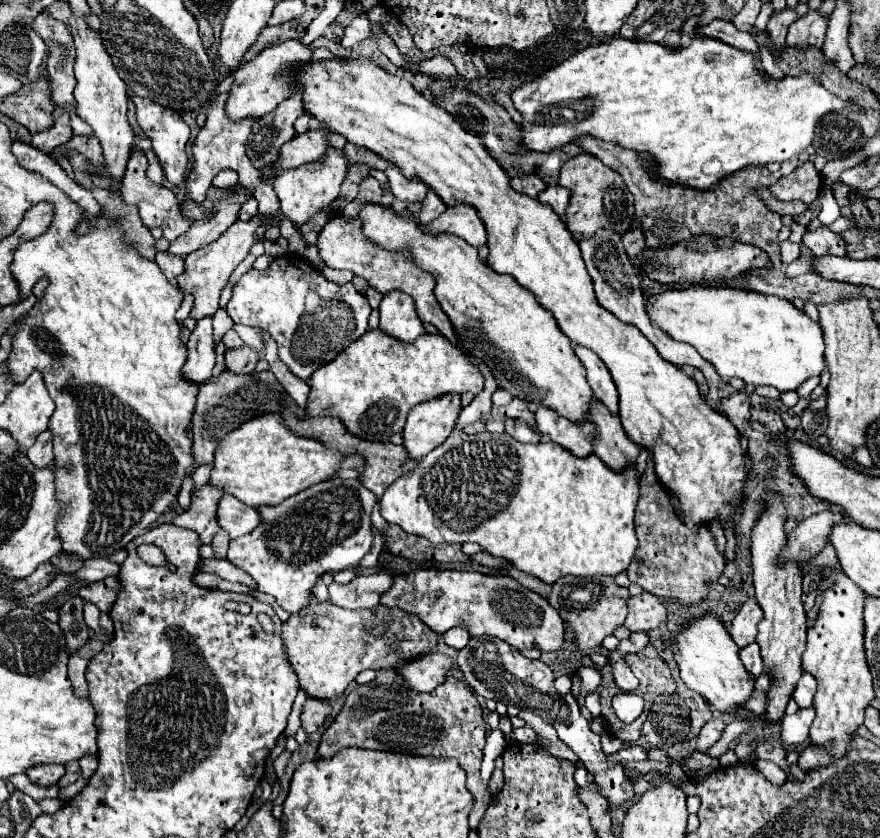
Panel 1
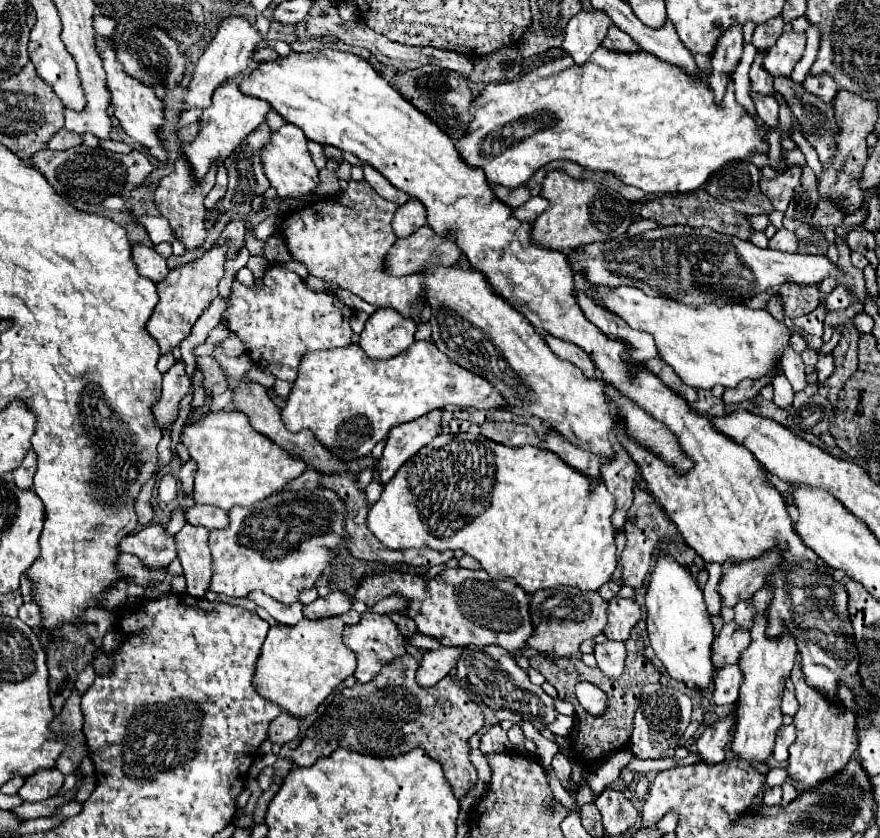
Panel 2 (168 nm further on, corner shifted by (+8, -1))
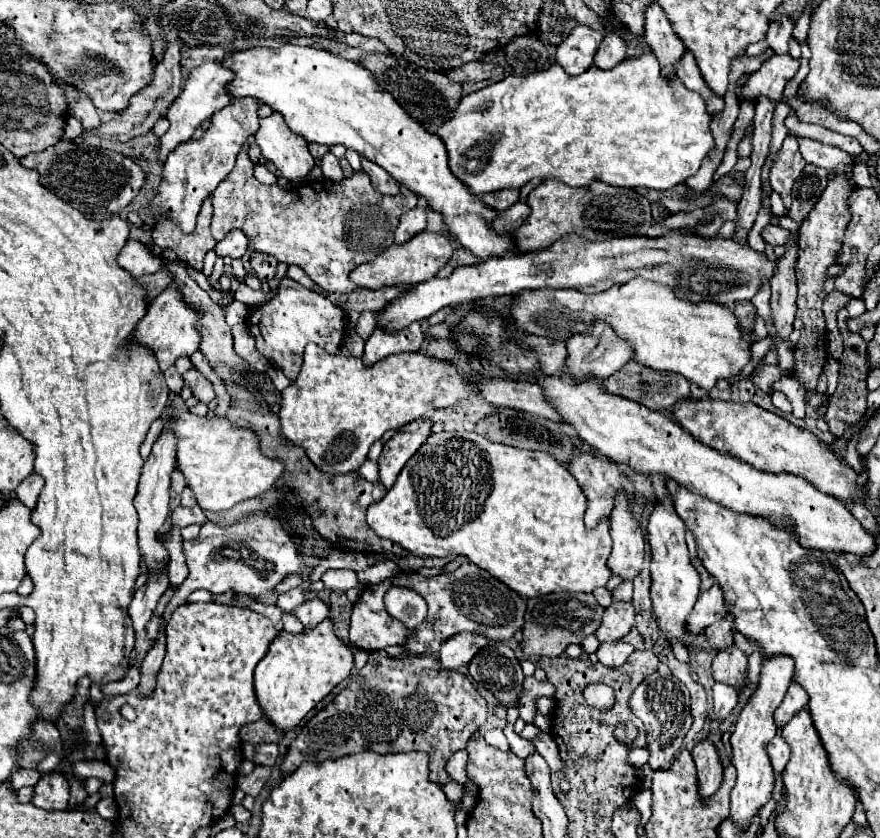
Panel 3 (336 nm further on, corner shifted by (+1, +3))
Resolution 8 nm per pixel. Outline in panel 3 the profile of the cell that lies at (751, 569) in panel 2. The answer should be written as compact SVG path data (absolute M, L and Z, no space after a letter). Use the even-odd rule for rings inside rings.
M714 585L712 589L700 593L690 617L686 619L686 627L688 633L698 635L702 633L708 625L722 621L724 617L728 617L728 609L726 609L726 601L724 595L720 593L720 587Z

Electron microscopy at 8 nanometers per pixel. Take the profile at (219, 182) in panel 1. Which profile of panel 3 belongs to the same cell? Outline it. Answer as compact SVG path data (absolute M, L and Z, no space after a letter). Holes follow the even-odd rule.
M240 151L236 157L236 167L212 193L212 207L214 207L212 235L216 241L222 241L232 229L240 229L248 237L248 247L252 251L272 255L278 263L298 265L316 285L320 285L326 291L350 293L350 291L356 291L356 285L348 281L348 273L356 265L370 261L372 257L380 255L384 249L392 245L392 233L398 225L400 215L408 209L414 209L416 203L418 203L418 197L410 191L404 191L398 195L376 193L376 189L372 189L368 175L364 171L354 171L352 177L342 179L338 183L320 179L290 191L278 185L262 185L254 177L254 165L248 159L246 151Z

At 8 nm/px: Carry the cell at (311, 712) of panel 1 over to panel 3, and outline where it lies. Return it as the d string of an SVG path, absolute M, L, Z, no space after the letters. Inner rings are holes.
M260 719L260 721L254 721L254 723L248 723L240 729L240 739L242 741L248 741L248 743L278 743L282 741L284 733L282 731L276 731L274 725L268 723L268 719Z

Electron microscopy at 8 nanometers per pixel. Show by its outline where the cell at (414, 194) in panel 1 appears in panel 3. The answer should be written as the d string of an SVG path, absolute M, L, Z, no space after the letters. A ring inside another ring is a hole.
M362 159L362 171L368 173L372 187L384 195L394 195L400 193L400 183L392 177L388 177L388 173L384 173L384 169L380 169L378 165L372 165L372 161Z

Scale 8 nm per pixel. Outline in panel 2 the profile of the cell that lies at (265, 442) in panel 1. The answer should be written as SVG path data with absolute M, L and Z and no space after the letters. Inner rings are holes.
M241 411L209 413L205 419L185 427L181 441L187 445L191 457L199 465L193 489L195 501L217 505L227 511L235 505L255 505L283 491L287 483L297 479L307 469L305 461L293 457L269 437L255 431L249 417Z

